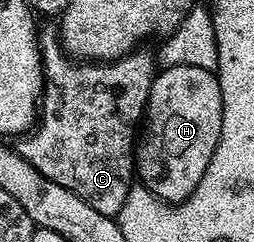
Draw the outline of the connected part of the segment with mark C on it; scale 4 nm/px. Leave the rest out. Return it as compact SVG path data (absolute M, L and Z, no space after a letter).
M44 27L39 34L43 94L39 101L37 127L28 131L17 144L21 158L45 174L45 178L57 182L57 186L65 186L65 190L73 190L73 194L89 202L93 210L101 210L101 214L112 218L118 217L121 206L125 206L125 198L137 176L134 153L137 129L147 111L149 90L157 71L154 58L143 51L136 50L110 62L80 62L63 51L54 27Z

